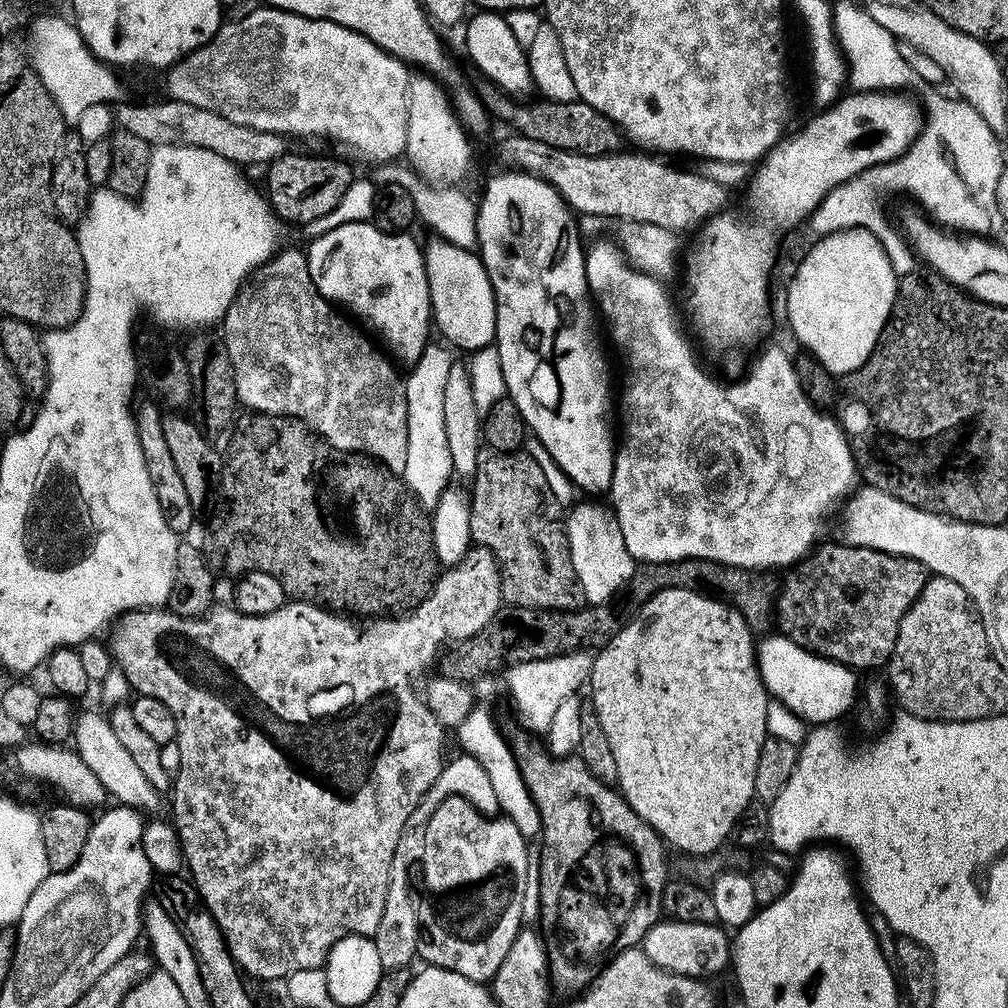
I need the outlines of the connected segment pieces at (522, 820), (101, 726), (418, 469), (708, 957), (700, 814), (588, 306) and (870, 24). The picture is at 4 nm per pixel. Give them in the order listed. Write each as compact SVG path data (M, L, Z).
M471 716L462 721L456 729L461 748L467 755L473 756L482 762L483 769L493 783L494 794L498 797L501 813L508 820L514 822L519 833L525 839L530 840L537 837L541 828L541 816L538 814L536 803L530 798L526 790L525 782L521 778L520 768L516 764L515 753L510 750L507 742L502 738L498 728L490 718L478 718Z
M84 712L75 717L74 720L74 750L90 766L90 771L94 773L94 778L102 782L105 793L112 796L117 805L125 808L143 810L145 813L152 812L159 806L162 800L161 793L156 791L150 782L146 782L141 768L135 764L134 758L130 758L122 747L122 742L114 735L112 721L105 715L99 716L96 712Z
M406 399L408 411L408 445L406 446L406 470L402 479L416 496L421 508L435 508L442 494L450 487L454 473L450 450L447 449L446 425L443 421L443 400Z
M661 919L651 928L642 941L646 958L662 970L683 976L707 977L707 972L720 972L730 964L730 936L719 923L695 924Z
M671 588L654 594L650 602L642 605L639 614L626 627L618 630L618 634L614 634L614 638L610 638L610 642L595 653L592 661L590 706L598 714L598 722L602 730L606 730L606 739L610 741L614 763L618 765L616 784L620 795L660 835L665 845L673 849L676 847L680 852L689 852L692 856L708 856L730 840L742 810L746 810L756 795L754 770L758 770L758 754L762 750L762 742L769 737L766 706L770 697L760 677L760 667L756 665L758 644L752 639L754 633L737 608L702 592Z
M519 170L500 171L504 172L490 177L485 182L484 197L479 197L476 243L480 261L486 266L486 274L490 278L490 286L494 290L494 298L496 299L496 338L494 345L501 358L507 396L512 399L514 406L518 406L518 410L522 414L525 424L528 425L531 435L533 437L536 435L540 439L540 444L548 451L549 458L578 487L585 488L588 492L607 493L612 487L612 461L614 459L614 436L612 440L612 428L608 425L608 407L614 404L614 392L612 396L612 376L608 373L608 360L604 357L603 346L600 345L600 332L596 329L598 312L588 291L588 279L584 269L586 248L585 245L580 245L581 233L578 231L578 220L572 209L558 194L558 190L554 190L554 186L550 186L545 180L539 180L536 176Z
M859 3L853 4L836 4L832 10L832 27L836 30L836 39L840 45L840 51L844 54L844 59L848 61L848 78L847 83L858 92L883 92L885 90L904 90L907 84L915 85L917 83L914 70L906 66L902 54L898 54L898 41L896 37L891 36L866 10L860 8Z

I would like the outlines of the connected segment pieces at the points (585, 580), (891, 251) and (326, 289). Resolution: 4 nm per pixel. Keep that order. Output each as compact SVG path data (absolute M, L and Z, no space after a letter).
M607 503L580 504L566 516L568 549L576 581L582 586L588 604L607 604L627 584L638 567L618 526L616 513Z
M940 90L929 92L932 93L922 100L922 107L926 113L924 129L907 152L897 160L874 166L868 169L865 175L856 176L830 190L830 194L826 194L826 198L812 211L810 217L810 225L812 224L813 230L820 236L828 236L831 232L841 232L851 228L865 228L867 232L874 234L874 238L878 238L878 242L886 250L886 258L890 258L890 266L894 266L897 277L913 271L914 252L902 235L901 229L896 224L892 225L880 213L880 195L883 192L908 191L917 200L913 201L925 213L931 214L941 225L953 231L966 234L996 234L992 232L1002 231L1006 224L1006 218L998 206L998 178L1006 167L1006 160L1000 153L1001 141L986 126L985 119L967 101L959 98L951 100L950 97L943 96Z
M372 222L344 224L313 239L306 255L310 278L320 293L380 332L383 347L401 365L413 366L430 343L428 328L430 332L434 321L424 253L408 235L383 232Z

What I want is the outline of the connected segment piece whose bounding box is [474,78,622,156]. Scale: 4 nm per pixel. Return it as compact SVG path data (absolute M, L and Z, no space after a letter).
M480 78L477 81L477 84L474 84L474 91L480 97L484 107L488 109L495 119L497 116L498 119L505 120L512 127L509 129L513 133L526 138L534 138L534 142L546 142L546 146L554 146L558 150L577 152L583 156L611 156L621 151L620 136L622 137L622 129L610 118L606 118L606 114L594 110L594 106L590 106L582 99L577 98L572 101L553 103L545 98L537 98L538 100L534 101L533 104L524 104L528 102L521 102L519 99L509 96L507 92L503 92L500 87L490 80Z

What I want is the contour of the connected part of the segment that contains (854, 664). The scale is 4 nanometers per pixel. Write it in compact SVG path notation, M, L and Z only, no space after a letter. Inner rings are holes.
M847 542L839 543L821 543L819 546L813 548L800 563L791 565L783 573L780 595L776 597L775 623L783 635L789 636L794 643L802 646L807 652L813 652L815 656L821 656L827 660L845 664L847 668L853 670L861 670L860 668L883 669L887 665L890 654L894 650L894 642L898 642L898 626L902 626L902 618L906 614L906 610L910 610L910 606L916 601L918 594L922 594L922 586L926 586L930 573L927 568L922 566L922 562L918 562L914 558L891 556L888 552L883 552L882 550L863 548L857 544L849 544Z

